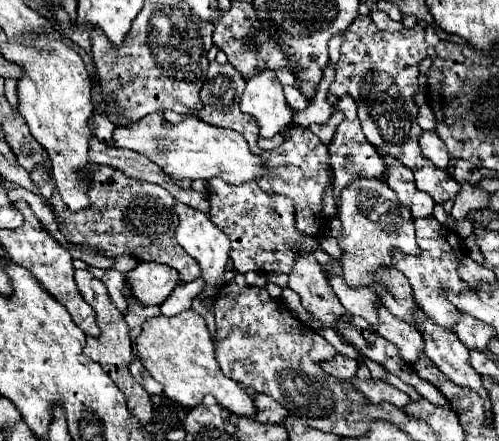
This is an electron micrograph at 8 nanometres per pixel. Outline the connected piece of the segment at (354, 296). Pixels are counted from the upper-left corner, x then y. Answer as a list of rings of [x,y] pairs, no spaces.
[[[334,264],[332,272],[326,274],[328,278],[328,284],[332,286],[332,290],[336,292],[340,304],[346,308],[348,314],[352,316],[362,316],[364,320],[368,320],[370,326],[376,326],[378,324],[378,318],[376,318],[376,308],[382,306],[380,298],[370,292],[368,288],[356,288],[356,286],[348,286],[342,278],[342,272],[340,272],[340,264]]]

